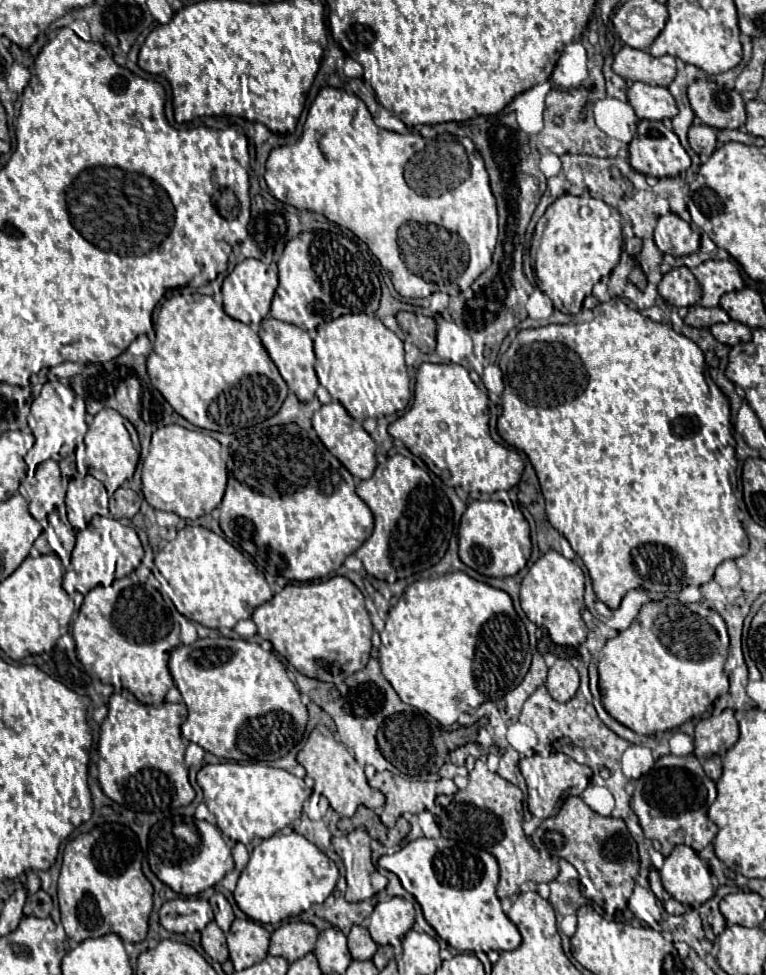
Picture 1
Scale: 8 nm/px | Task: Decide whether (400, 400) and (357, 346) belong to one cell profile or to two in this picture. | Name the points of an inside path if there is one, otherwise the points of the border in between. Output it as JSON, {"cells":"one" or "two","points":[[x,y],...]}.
{"cells":"one","points":[[380,375]]}

